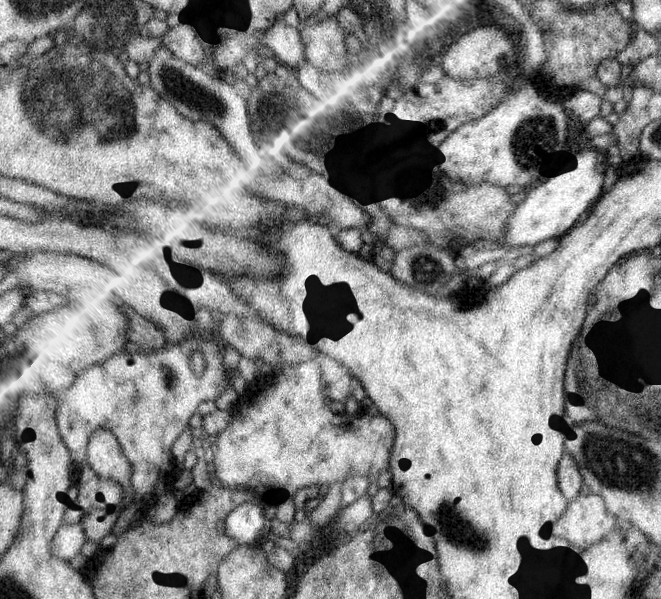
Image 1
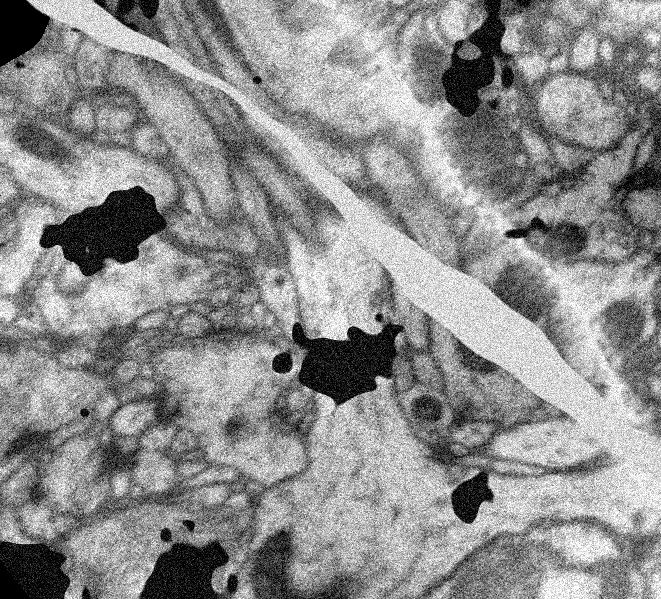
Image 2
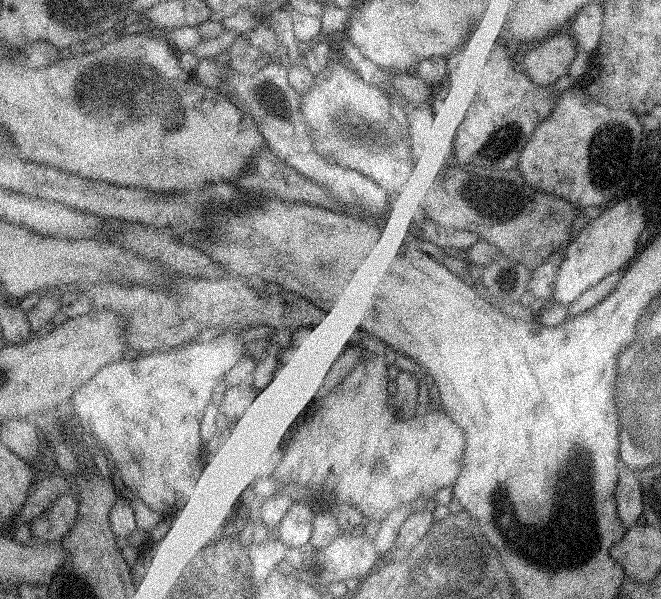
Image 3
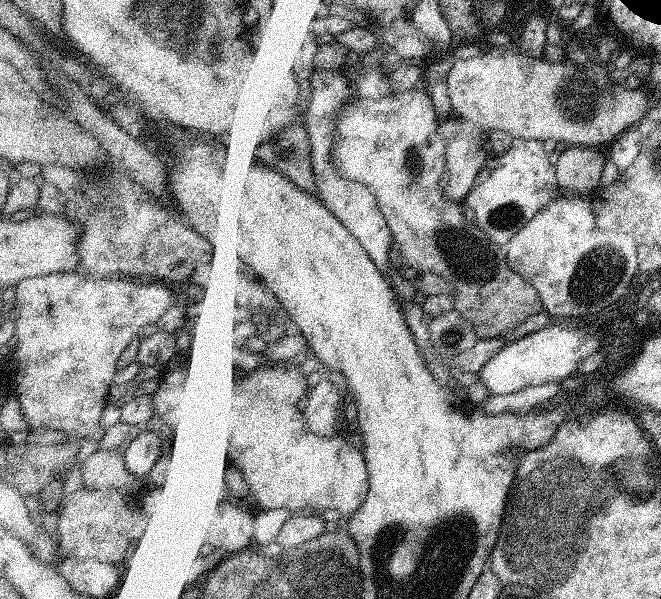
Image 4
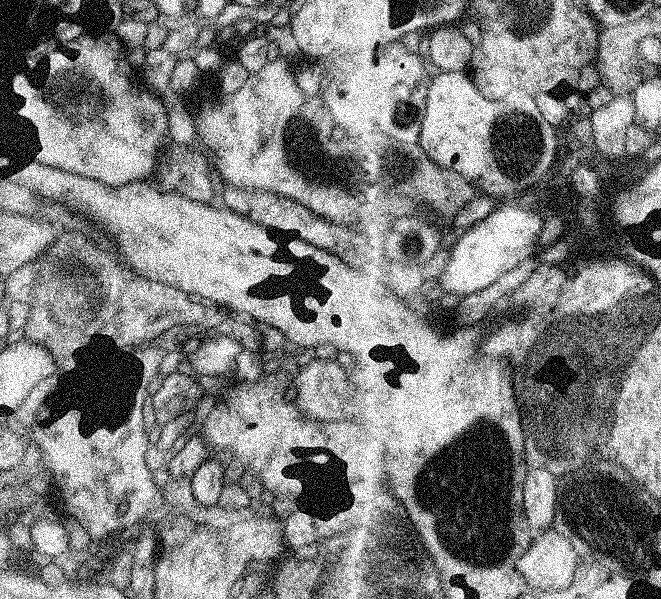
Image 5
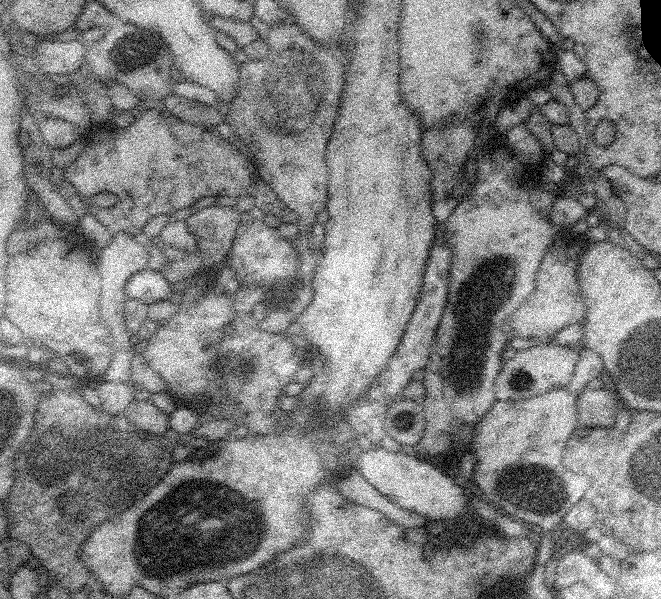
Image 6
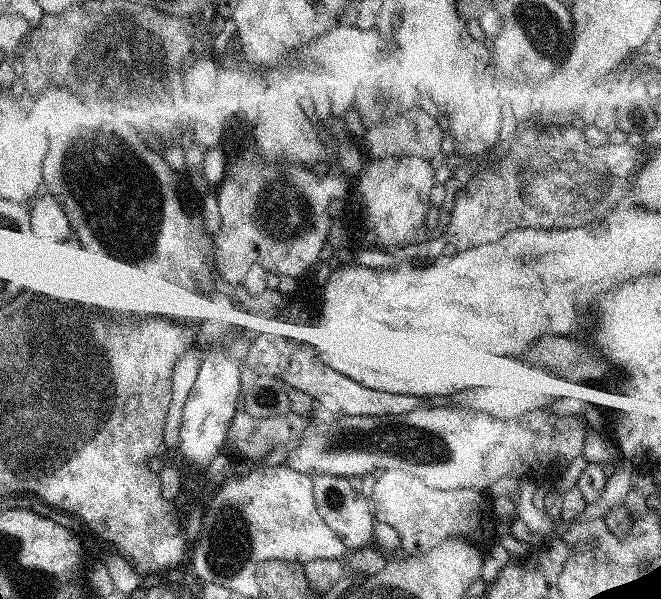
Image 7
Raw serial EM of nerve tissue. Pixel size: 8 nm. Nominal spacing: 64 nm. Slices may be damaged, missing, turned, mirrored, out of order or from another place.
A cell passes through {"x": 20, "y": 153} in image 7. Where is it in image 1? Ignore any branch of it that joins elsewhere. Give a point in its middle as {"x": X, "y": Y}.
{"x": 585, "y": 524}

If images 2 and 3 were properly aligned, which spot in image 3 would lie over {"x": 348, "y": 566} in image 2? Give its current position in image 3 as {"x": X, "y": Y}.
{"x": 562, "y": 484}

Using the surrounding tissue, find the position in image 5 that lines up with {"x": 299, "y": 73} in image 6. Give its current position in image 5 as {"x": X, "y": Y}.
{"x": 56, "y": 276}

